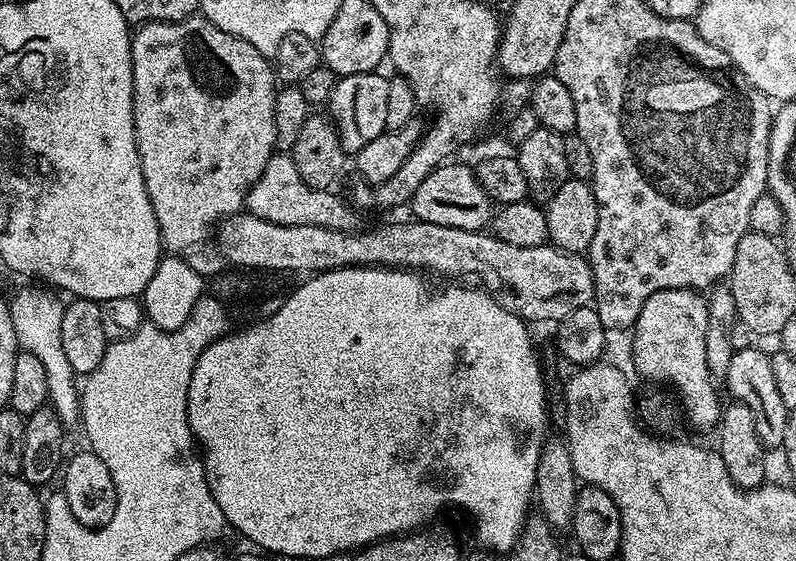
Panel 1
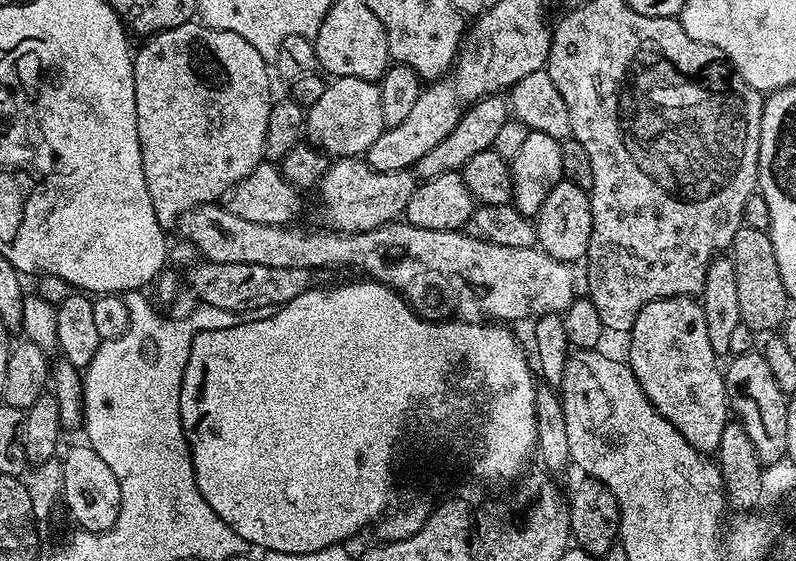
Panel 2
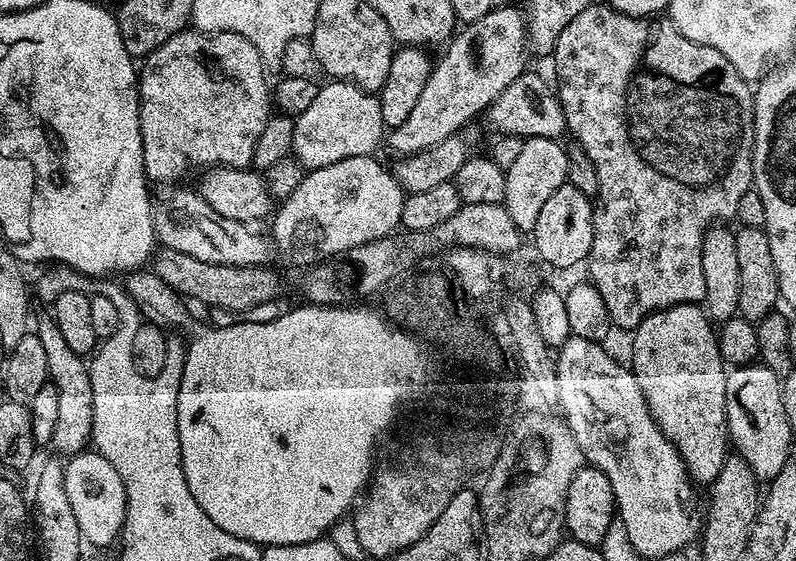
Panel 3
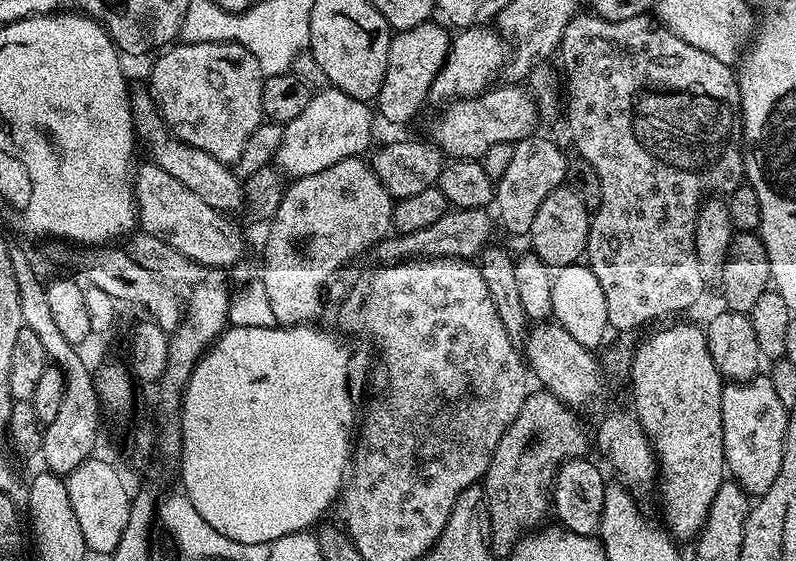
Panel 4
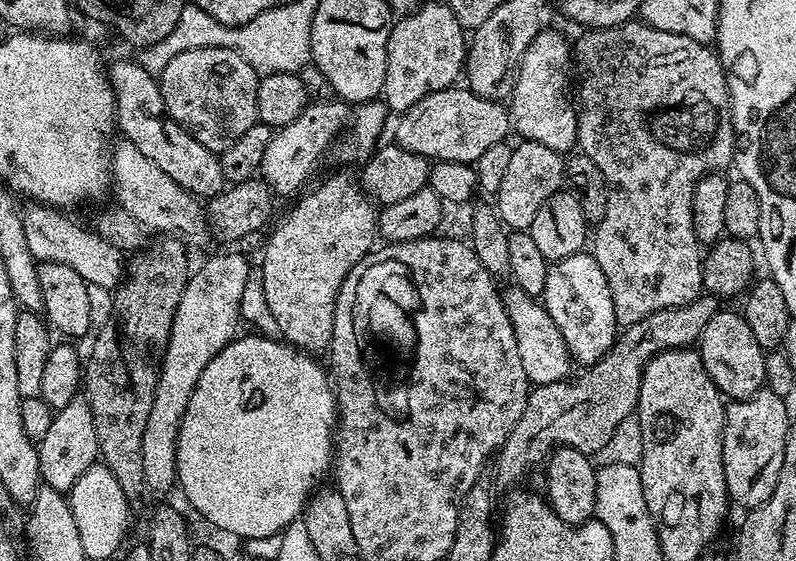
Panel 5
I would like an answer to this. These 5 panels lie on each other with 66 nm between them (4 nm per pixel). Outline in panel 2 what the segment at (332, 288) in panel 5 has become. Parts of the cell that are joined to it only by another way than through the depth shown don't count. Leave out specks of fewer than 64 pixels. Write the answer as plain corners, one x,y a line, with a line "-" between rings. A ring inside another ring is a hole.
364,158
333,159
318,185
320,204
324,207
324,220
328,223
325,225
334,232
365,232
383,224
399,221
410,202
410,194
414,194
417,183
417,177
411,171
379,172
370,167

